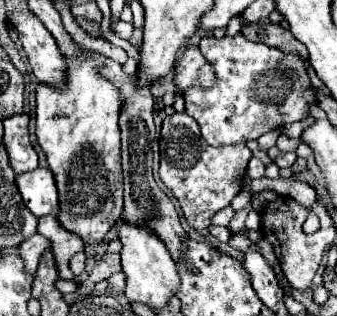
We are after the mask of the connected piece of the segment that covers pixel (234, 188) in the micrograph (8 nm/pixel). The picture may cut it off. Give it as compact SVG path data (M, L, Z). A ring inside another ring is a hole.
M174 113L164 119L160 133L160 179L180 201L184 217L192 229L206 229L214 213L228 207L240 191L246 165L252 153L244 143L210 147L198 129L198 123L186 113Z

